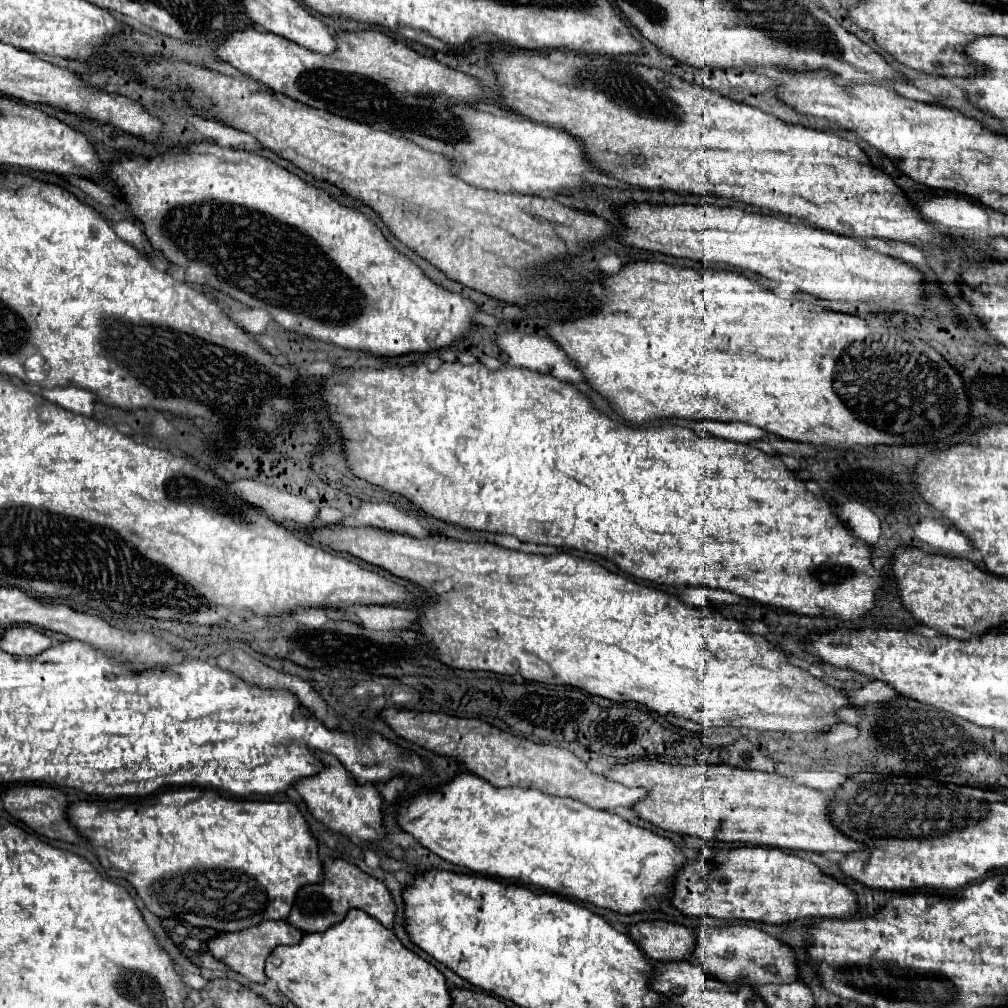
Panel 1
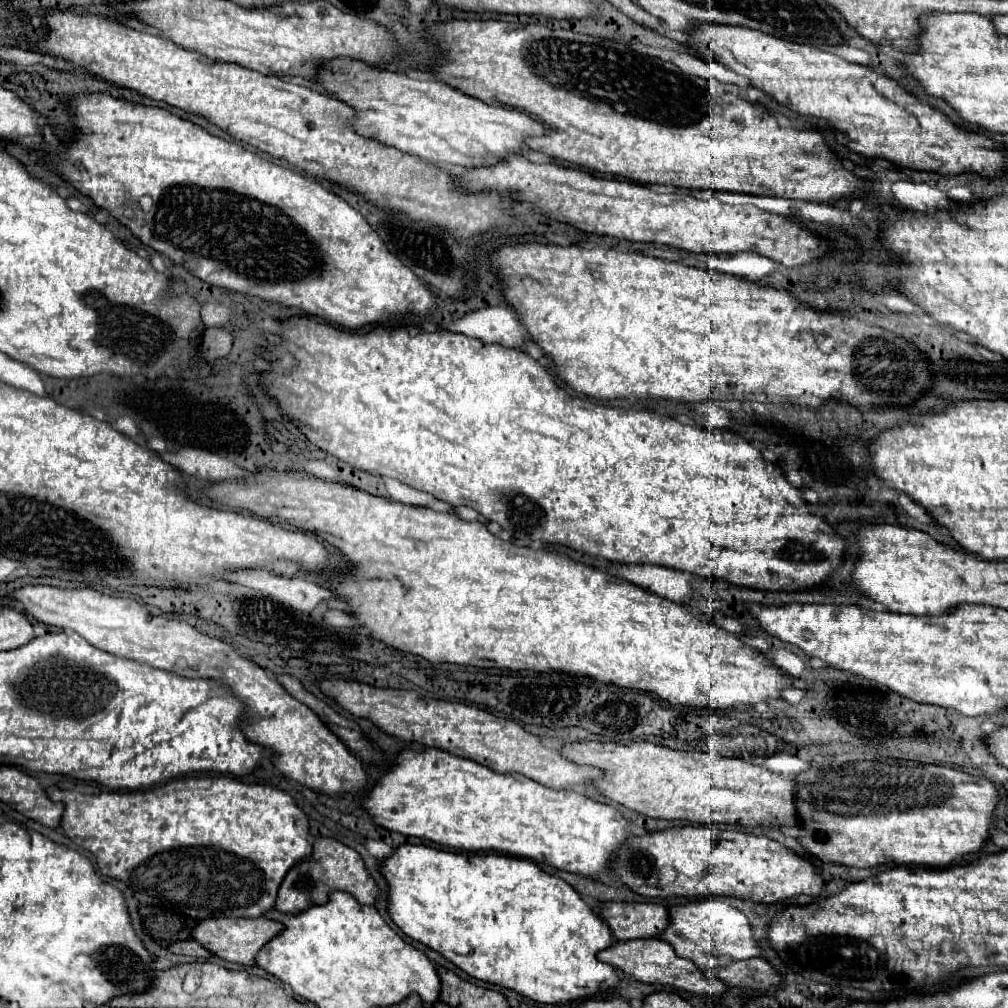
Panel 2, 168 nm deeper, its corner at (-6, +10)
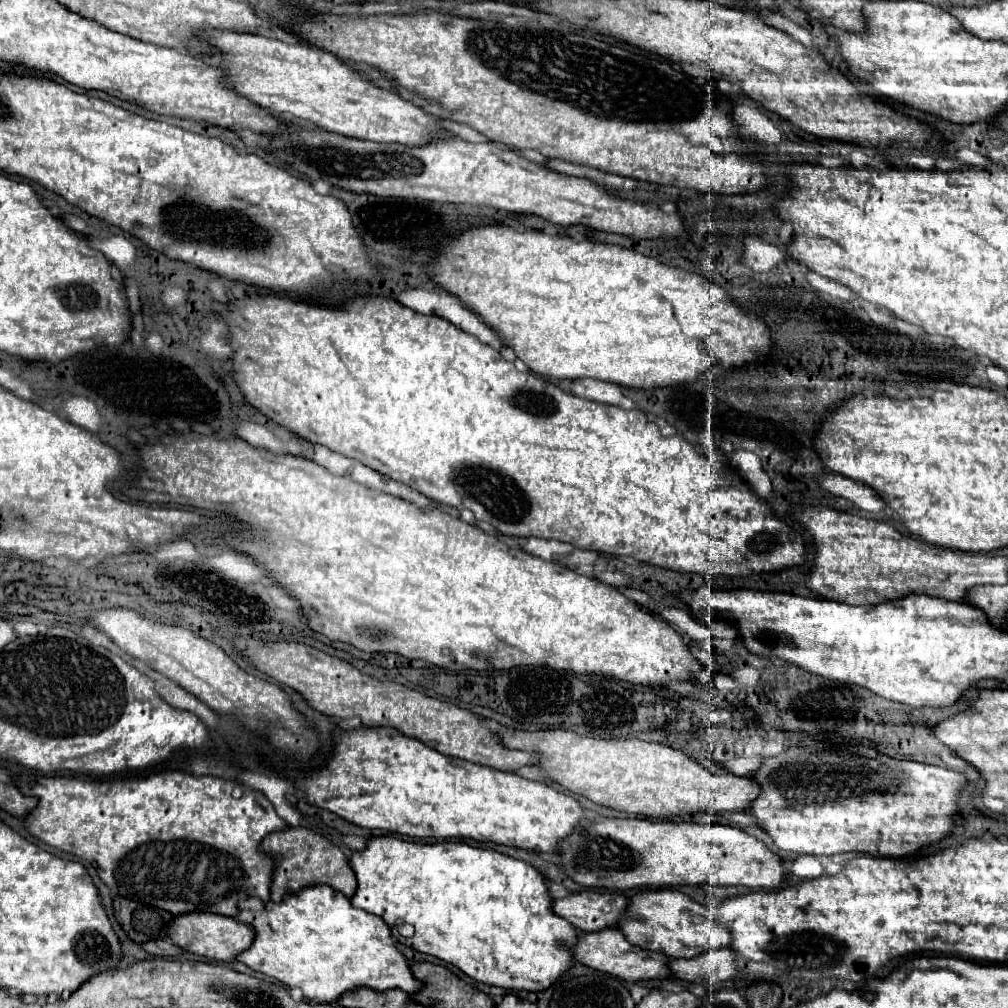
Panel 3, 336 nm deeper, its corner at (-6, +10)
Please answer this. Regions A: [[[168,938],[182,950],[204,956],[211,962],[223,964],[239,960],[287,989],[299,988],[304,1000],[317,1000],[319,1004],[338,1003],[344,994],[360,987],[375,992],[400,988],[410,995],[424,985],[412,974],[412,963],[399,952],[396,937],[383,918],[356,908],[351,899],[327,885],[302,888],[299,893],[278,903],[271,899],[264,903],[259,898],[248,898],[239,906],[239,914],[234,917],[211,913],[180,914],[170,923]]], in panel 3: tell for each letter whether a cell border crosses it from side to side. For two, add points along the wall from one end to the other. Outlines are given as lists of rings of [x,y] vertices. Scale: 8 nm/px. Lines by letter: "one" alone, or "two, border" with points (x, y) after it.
A: two, border (234, 917), (248, 923), (254, 929), (254, 939), (250, 946), (237, 957), (238, 959)

